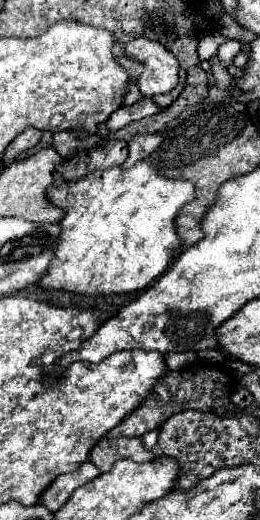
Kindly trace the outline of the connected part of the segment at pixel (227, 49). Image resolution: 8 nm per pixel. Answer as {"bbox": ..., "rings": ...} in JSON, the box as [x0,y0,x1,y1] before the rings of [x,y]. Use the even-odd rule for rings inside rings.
{"bbox":[217,40,241,67],"rings":[[[228,40],[219,47],[217,56],[224,66],[229,67],[232,64],[234,57],[240,51],[241,47],[238,41]]]}

